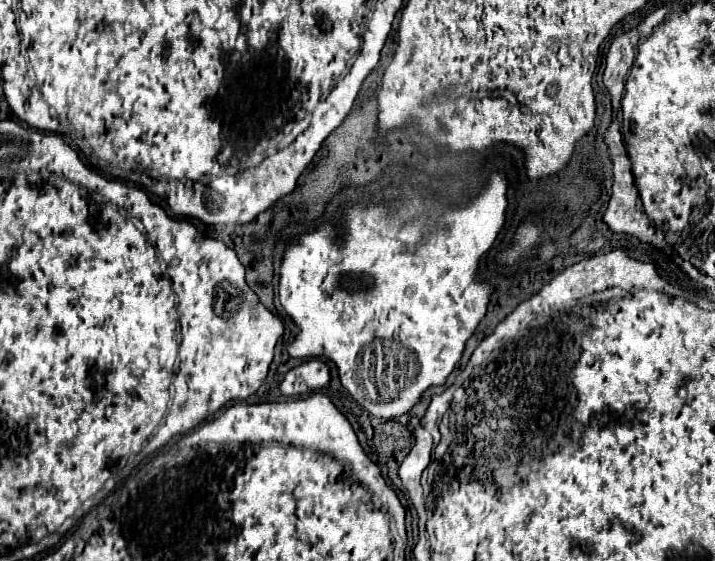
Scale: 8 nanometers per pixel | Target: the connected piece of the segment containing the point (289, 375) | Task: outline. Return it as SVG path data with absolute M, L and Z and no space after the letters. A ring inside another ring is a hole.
M308 360L288 370L278 388L284 396L300 396L322 390L328 386L328 382L330 382L328 366L322 360Z

